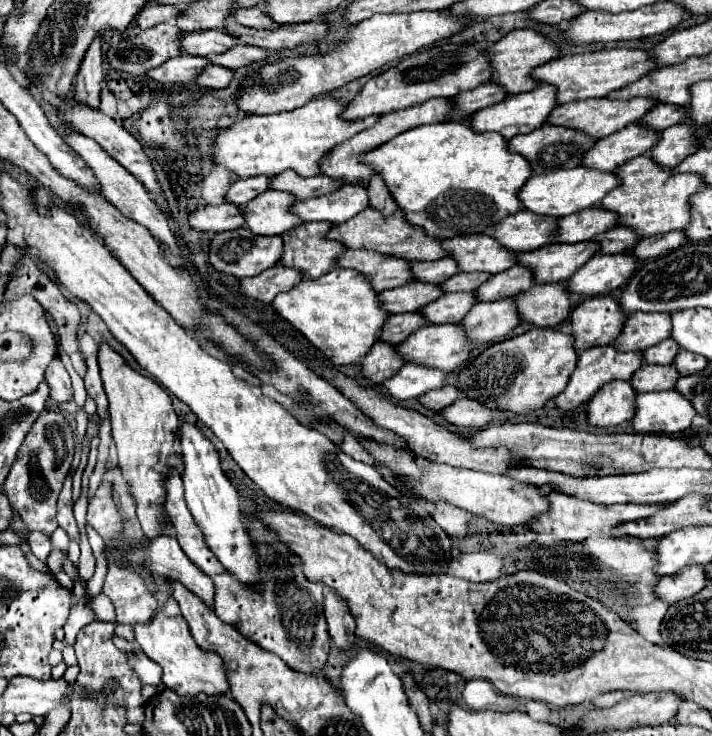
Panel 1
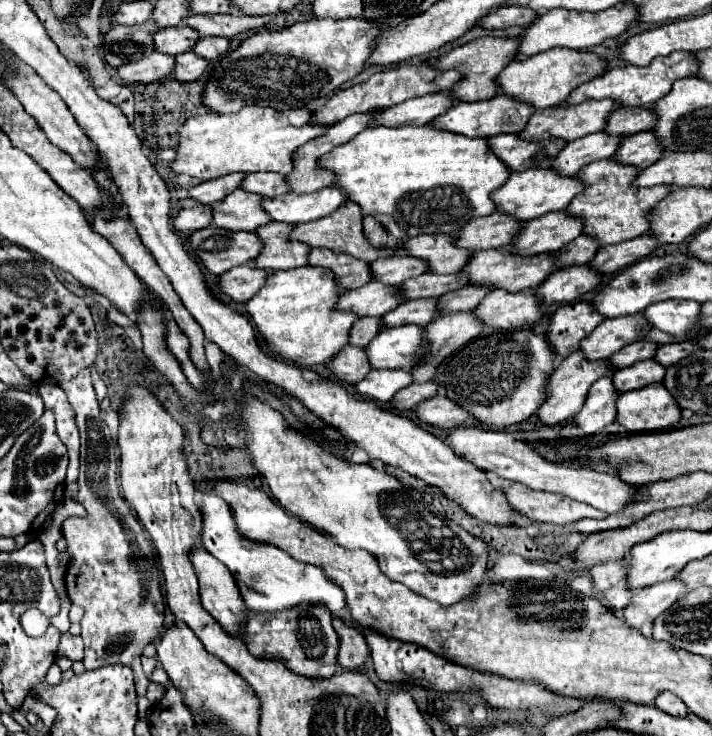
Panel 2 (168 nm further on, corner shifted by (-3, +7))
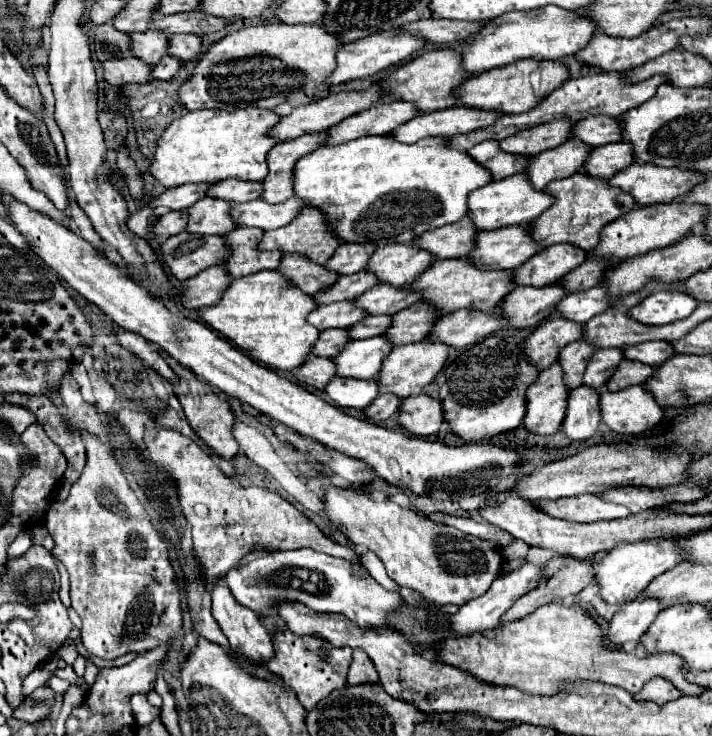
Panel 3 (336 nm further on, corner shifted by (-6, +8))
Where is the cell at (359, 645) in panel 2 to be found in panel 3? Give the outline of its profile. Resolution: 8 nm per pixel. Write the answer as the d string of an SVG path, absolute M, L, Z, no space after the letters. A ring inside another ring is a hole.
M354 650L354 660L348 670L348 684L350 686L378 684L378 672L376 672L372 660L364 654L364 650Z

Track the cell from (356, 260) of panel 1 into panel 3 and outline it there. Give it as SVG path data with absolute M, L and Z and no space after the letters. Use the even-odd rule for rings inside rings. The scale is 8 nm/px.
M282 254L276 272L284 274L292 284L296 284L304 294L310 296L318 290L332 286L332 282L336 282L338 278L338 274L332 274L324 266L308 262L306 258L300 258L296 254Z

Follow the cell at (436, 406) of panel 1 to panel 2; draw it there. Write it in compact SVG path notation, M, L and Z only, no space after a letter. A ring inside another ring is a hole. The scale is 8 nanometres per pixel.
M427 381L427 383L411 383L407 389L401 389L401 393L397 393L393 397L393 407L397 409L415 409L419 403L431 399L437 395L441 385Z

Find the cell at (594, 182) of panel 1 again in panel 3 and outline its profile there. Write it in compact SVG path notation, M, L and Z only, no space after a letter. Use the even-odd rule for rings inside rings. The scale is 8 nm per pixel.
M514 174L512 178L504 178L504 182L488 182L486 186L470 192L466 216L472 220L476 230L496 230L496 228L504 228L504 226L526 226L534 218L538 218L550 204L552 204L552 196L544 194L542 190L534 190L532 184L528 182L528 178L524 178L524 174Z

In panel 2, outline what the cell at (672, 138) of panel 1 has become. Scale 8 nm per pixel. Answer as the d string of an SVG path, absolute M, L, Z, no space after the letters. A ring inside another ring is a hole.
M641 131L637 135L625 137L615 157L621 163L629 163L629 165L647 169L649 165L657 163L663 157L663 153L665 153L665 147L661 147L657 135L653 131Z

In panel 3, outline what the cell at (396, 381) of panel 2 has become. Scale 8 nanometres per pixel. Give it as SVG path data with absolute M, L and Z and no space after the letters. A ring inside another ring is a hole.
M332 378L324 392L330 396L330 400L340 408L356 408L362 410L372 402L376 392L376 380L346 380L346 378Z

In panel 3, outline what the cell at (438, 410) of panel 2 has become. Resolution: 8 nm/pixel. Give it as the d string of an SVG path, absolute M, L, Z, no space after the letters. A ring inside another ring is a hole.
M412 394L402 400L396 422L410 434L422 438L432 436L444 428L444 422L440 422L440 402L428 398L426 394Z

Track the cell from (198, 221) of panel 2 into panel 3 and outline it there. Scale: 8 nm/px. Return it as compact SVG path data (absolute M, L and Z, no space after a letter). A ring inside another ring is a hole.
M184 210L168 212L152 224L152 234L160 239L166 239L180 232L184 232Z

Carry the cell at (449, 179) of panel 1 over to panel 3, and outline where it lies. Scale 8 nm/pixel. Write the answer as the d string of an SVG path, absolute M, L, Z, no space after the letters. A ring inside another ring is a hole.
M364 136L340 146L320 146L294 164L294 196L324 214L330 234L356 244L410 244L422 232L434 230L466 216L468 194L488 184L488 170L476 166L466 152L452 150L446 138L424 138L416 144L400 144L388 136Z

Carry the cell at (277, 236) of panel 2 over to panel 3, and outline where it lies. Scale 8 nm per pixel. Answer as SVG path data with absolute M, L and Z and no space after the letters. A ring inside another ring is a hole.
M234 228L230 234L224 234L224 244L230 250L230 256L224 260L224 270L232 278L242 278L248 274L256 274L260 270L274 270L282 258L282 254L268 254L256 250L256 242L260 242L262 230Z

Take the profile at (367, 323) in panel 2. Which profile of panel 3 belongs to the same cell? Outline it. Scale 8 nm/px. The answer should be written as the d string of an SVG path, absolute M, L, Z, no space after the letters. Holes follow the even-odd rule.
M334 328L326 330L320 334L320 338L312 346L312 356L322 356L322 358L334 358L338 350L348 344L348 334L344 334L344 328Z

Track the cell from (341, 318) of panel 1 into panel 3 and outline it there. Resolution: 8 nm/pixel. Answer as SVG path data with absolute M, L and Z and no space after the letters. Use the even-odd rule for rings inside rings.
M262 270L244 278L234 278L214 306L200 310L200 318L242 348L252 360L292 372L308 360L312 342L320 336L320 332L306 322L312 308L316 308L312 296L292 286L292 282L276 270Z

